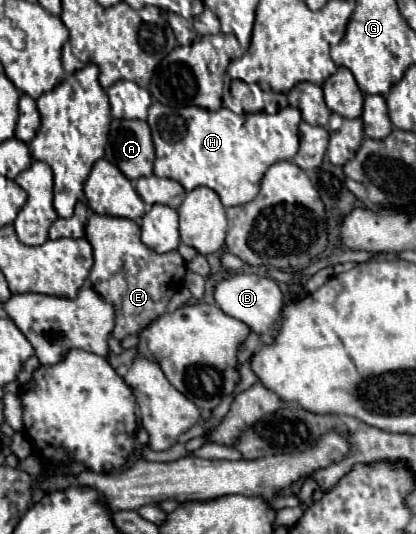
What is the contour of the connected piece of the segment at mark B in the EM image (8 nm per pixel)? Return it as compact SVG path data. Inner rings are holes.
M234 274L234 276L220 280L214 288L214 300L224 314L244 322L256 334L264 334L272 328L272 324L278 320L282 304L284 304L284 296L282 296L278 284L272 278L258 276L258 274Z

